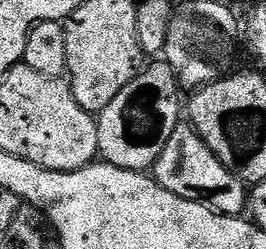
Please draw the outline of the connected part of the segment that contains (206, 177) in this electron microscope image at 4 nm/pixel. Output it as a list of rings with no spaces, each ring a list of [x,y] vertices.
[[[181,121],[177,129],[173,129],[173,137],[161,149],[161,157],[157,157],[153,168],[153,177],[161,185],[161,189],[169,189],[177,197],[185,197],[185,201],[197,201],[218,215],[242,216],[247,210],[248,188],[237,176],[205,145],[205,141],[195,132],[190,122]]]

